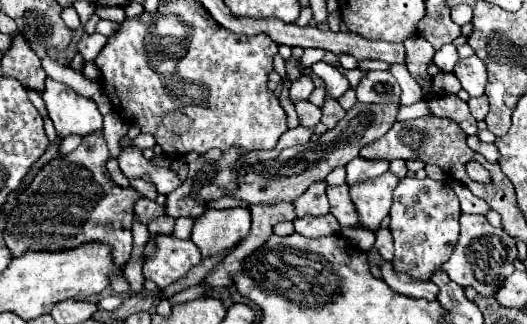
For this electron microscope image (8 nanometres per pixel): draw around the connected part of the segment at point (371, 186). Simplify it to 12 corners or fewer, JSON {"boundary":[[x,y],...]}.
{"boundary":[[386,172],[350,188],[364,230],[390,214],[398,178]]}

